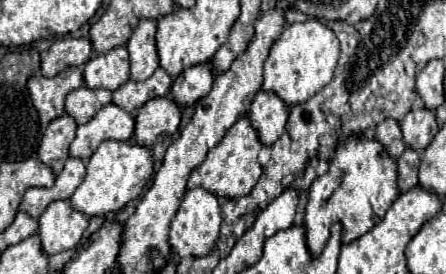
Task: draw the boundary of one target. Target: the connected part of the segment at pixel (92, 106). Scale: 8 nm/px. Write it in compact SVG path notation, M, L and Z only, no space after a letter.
M86 86L70 92L66 96L66 112L76 120L76 124L86 124L100 108L112 102L110 90L90 90Z

